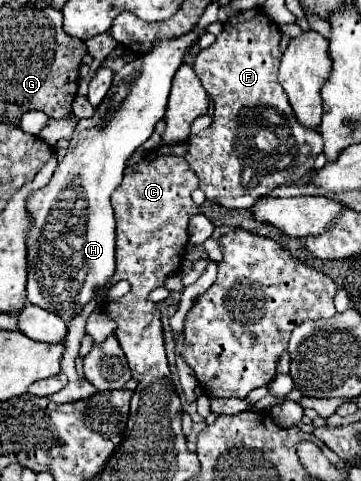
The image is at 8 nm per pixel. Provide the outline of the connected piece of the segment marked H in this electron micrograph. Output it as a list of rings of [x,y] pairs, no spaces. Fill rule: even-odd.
[[[193,32],[183,38],[159,40],[153,50],[137,60],[125,64],[113,78],[109,94],[97,106],[91,118],[77,118],[75,132],[71,136],[65,158],[59,162],[51,182],[29,198],[29,214],[35,226],[29,234],[29,282],[27,300],[43,310],[57,314],[61,320],[71,322],[81,314],[83,306],[105,288],[115,274],[115,212],[111,208],[111,194],[121,184],[127,160],[131,154],[154,133],[155,124],[165,116],[171,80],[183,62],[187,48],[197,40]]]

